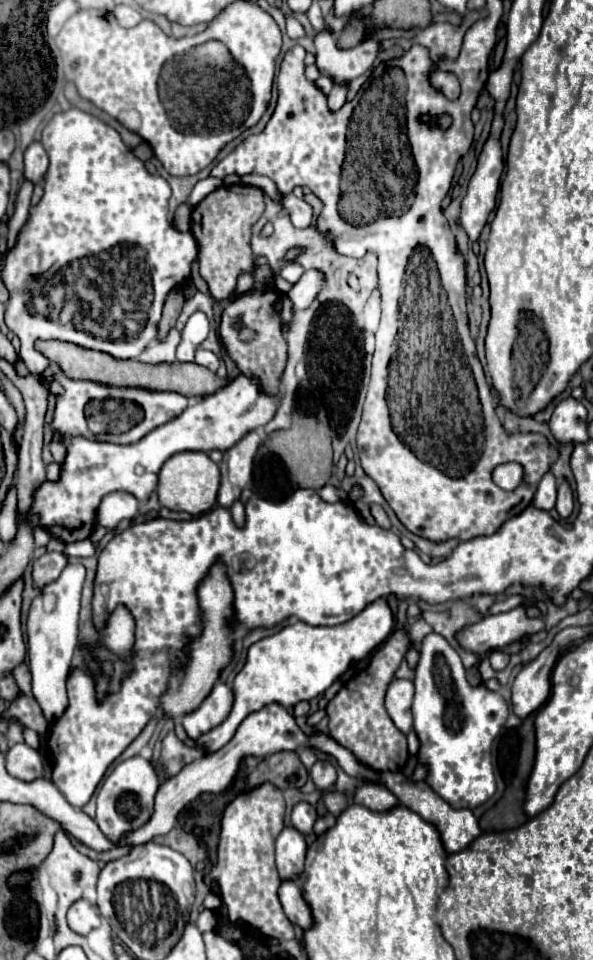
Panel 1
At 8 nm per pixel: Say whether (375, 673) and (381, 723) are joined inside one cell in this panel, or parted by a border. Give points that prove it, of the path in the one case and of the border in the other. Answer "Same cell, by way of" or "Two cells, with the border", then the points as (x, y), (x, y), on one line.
Same cell, by way of (375, 698)

